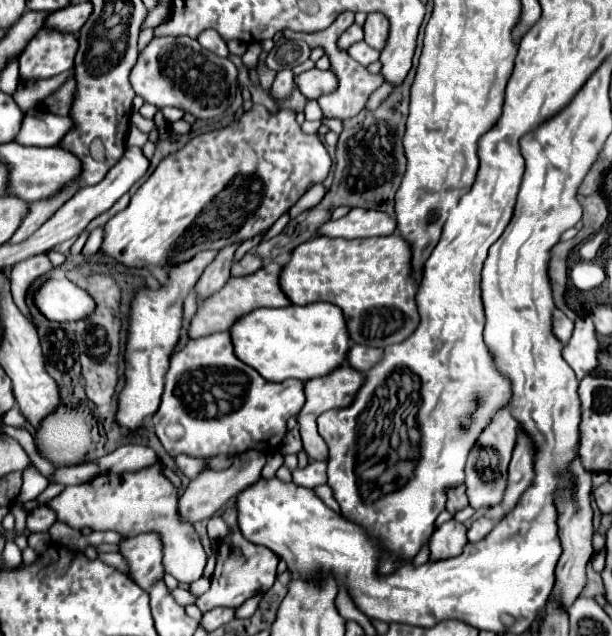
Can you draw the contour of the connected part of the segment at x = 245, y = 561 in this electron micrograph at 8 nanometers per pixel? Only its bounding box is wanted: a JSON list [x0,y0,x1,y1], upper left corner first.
[195,506,279,612]

